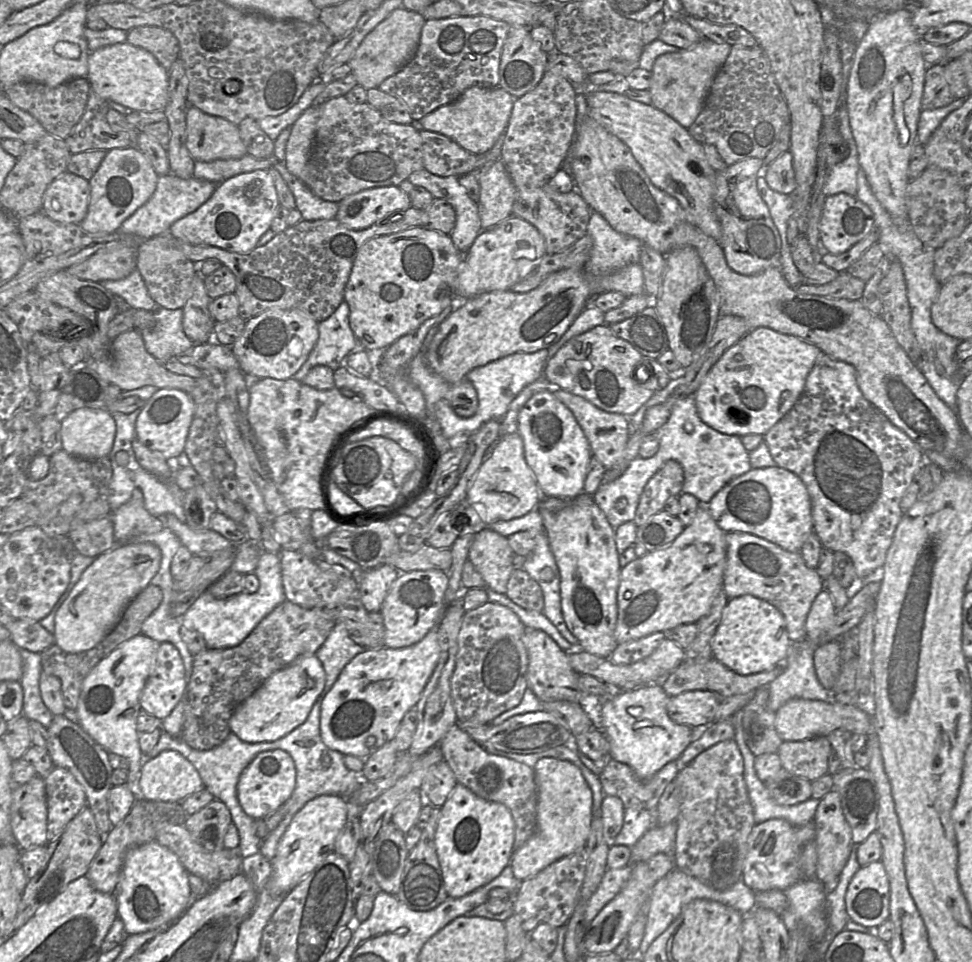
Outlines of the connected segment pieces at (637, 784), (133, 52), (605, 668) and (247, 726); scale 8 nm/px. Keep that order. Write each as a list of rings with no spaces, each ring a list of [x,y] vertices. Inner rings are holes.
[[[612,759],[603,768],[599,780],[605,795],[619,797],[625,809],[641,807],[655,811],[665,788],[681,768],[679,760],[675,760],[650,778],[640,779],[630,766]]]
[[[126,41],[91,52],[86,78],[90,87],[100,97],[106,101],[114,101],[129,110],[163,111],[169,101],[168,71],[150,52]]]
[[[666,637],[648,657],[627,665],[616,665],[609,658],[603,658],[586,651],[567,652],[572,668],[579,674],[589,674],[620,690],[634,690],[642,686],[658,684],[673,672],[684,660],[685,649]]]
[[[315,654],[305,655],[274,672],[248,698],[242,701],[229,718],[230,730],[248,743],[278,740],[308,717],[325,685],[325,671]]]

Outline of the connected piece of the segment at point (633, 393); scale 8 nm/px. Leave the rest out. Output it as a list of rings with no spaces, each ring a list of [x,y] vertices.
[[[603,324],[565,343],[548,359],[544,376],[553,387],[581,396],[604,411],[633,415],[659,390],[652,371],[640,368],[646,364],[648,358],[644,358],[629,342],[617,337],[609,325]]]

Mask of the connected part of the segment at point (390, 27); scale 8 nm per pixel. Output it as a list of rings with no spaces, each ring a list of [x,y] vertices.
[[[404,6],[393,10],[363,39],[347,62],[357,83],[367,90],[376,88],[386,78],[401,70],[416,54],[425,22],[426,19],[418,11]]]

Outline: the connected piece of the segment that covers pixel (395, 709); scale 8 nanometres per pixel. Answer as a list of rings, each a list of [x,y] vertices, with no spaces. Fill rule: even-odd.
[[[435,626],[422,640],[411,646],[397,649],[387,647],[365,649],[350,660],[321,704],[320,736],[327,747],[343,755],[367,759],[385,743],[395,738],[403,716],[419,701],[438,663],[440,646],[437,632],[438,626]]]

